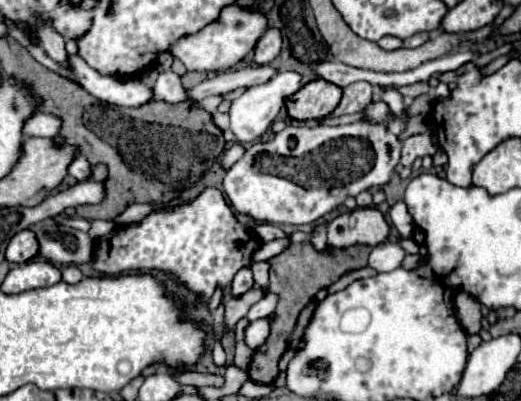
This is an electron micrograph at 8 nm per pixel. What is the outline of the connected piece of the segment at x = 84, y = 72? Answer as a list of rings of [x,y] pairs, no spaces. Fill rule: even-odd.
[[[68,55],[62,65],[86,91],[90,91],[96,99],[104,103],[112,103],[118,107],[142,107],[152,99],[152,87],[140,79],[118,79],[98,75],[92,67],[88,67],[78,55]]]

